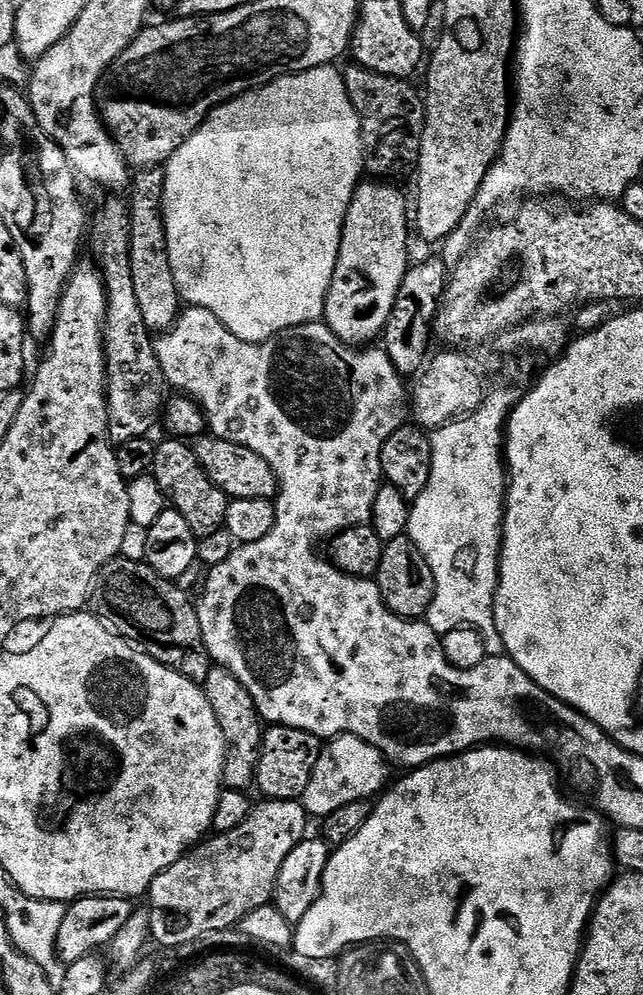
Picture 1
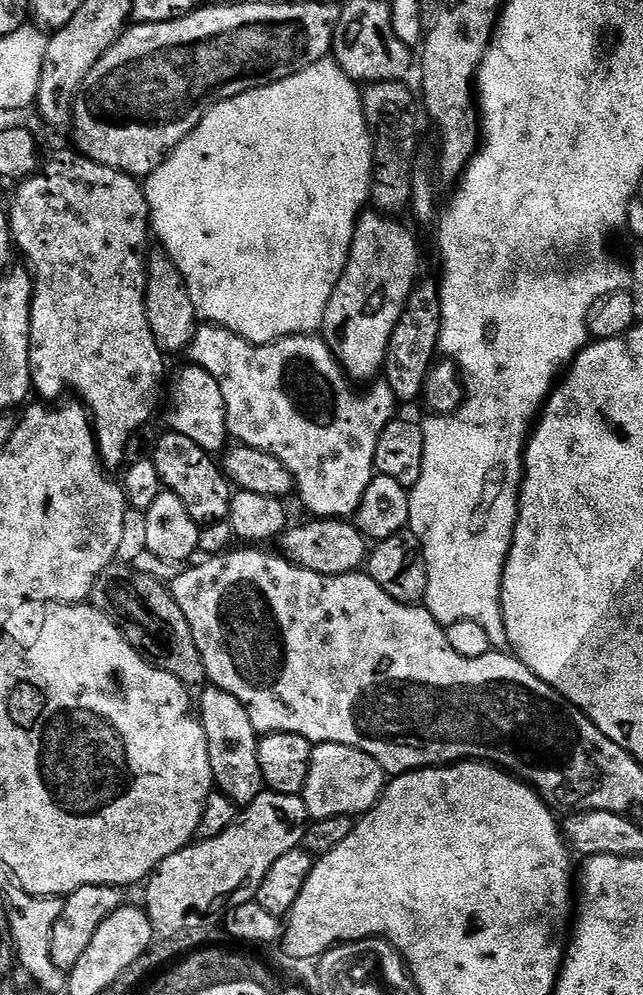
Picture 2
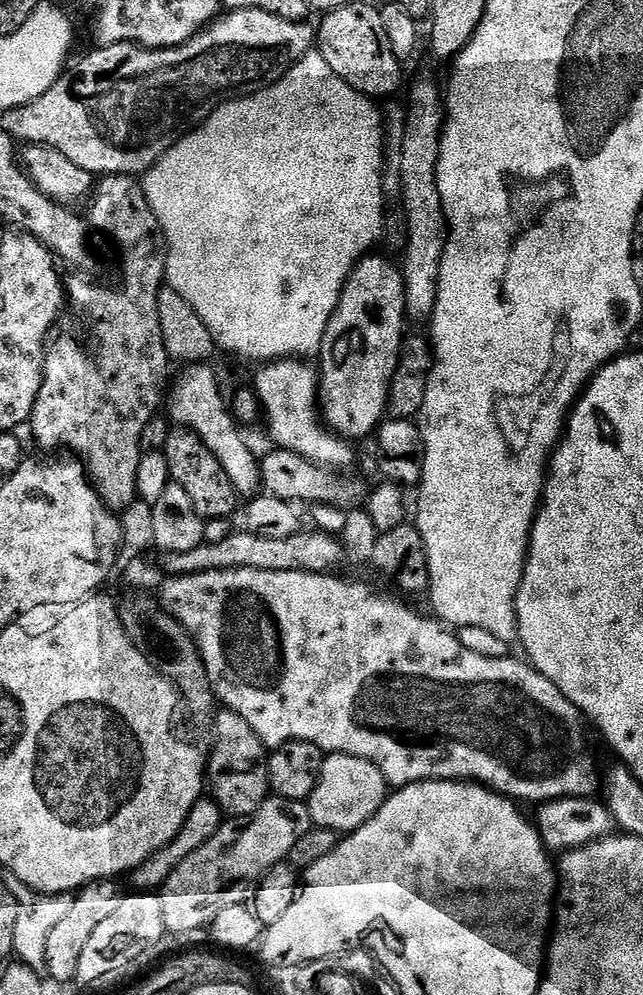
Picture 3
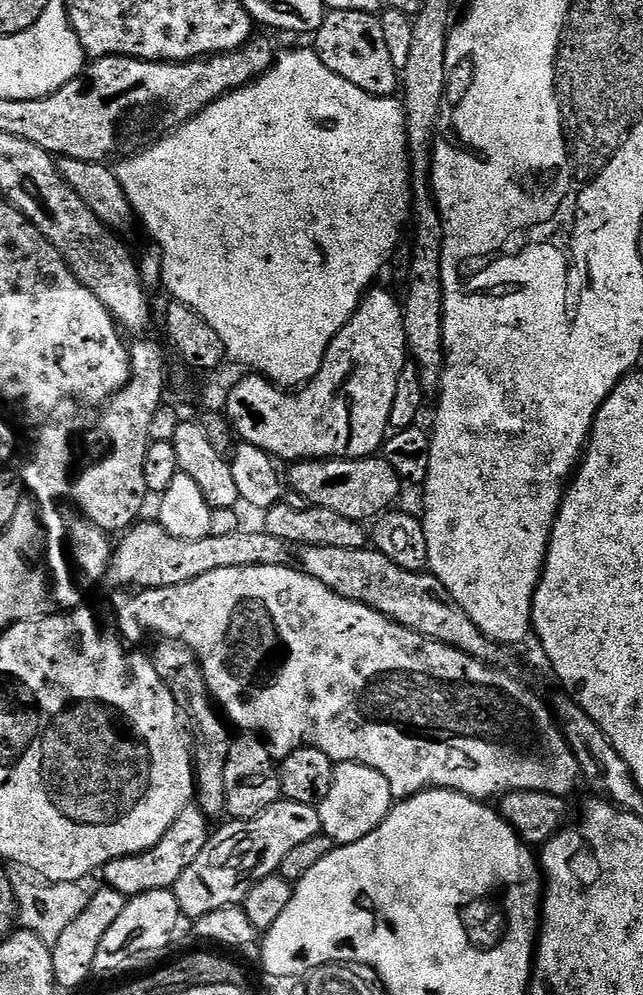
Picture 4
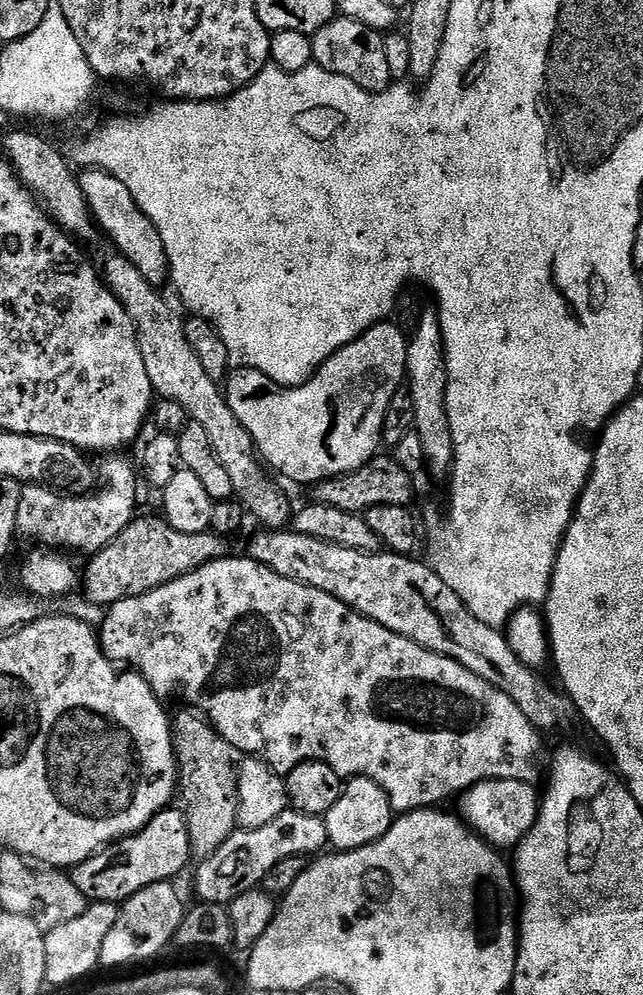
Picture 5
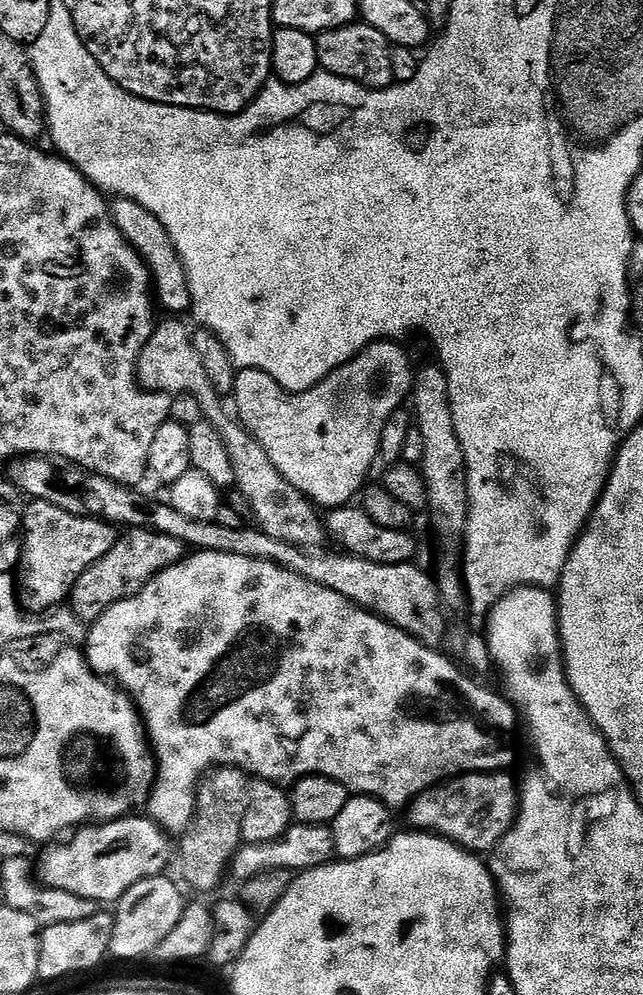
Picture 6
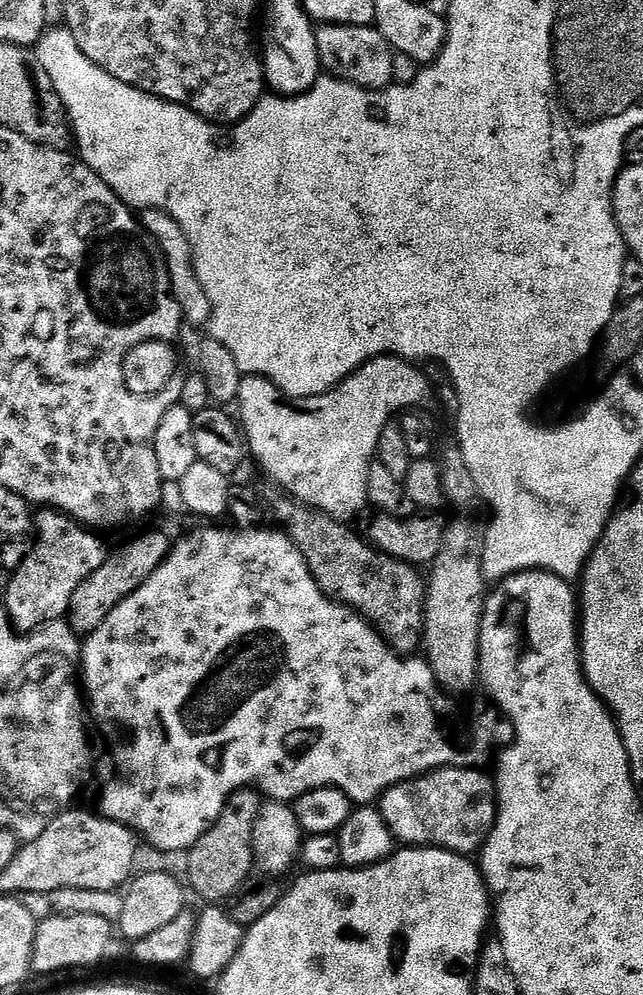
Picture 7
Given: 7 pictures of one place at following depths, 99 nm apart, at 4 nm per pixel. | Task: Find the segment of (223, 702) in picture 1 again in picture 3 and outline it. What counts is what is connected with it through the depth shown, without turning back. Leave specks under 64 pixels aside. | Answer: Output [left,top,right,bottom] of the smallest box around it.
[206,710,269,817]

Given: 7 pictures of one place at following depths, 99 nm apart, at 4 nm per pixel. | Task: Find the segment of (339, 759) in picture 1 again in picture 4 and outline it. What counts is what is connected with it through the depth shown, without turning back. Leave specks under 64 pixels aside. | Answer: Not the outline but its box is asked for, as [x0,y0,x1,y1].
[318,764,393,845]

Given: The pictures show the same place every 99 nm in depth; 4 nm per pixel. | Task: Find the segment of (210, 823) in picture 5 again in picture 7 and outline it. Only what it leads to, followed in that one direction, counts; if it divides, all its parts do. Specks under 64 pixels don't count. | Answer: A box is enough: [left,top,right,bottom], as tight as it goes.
[186,791,262,902]

